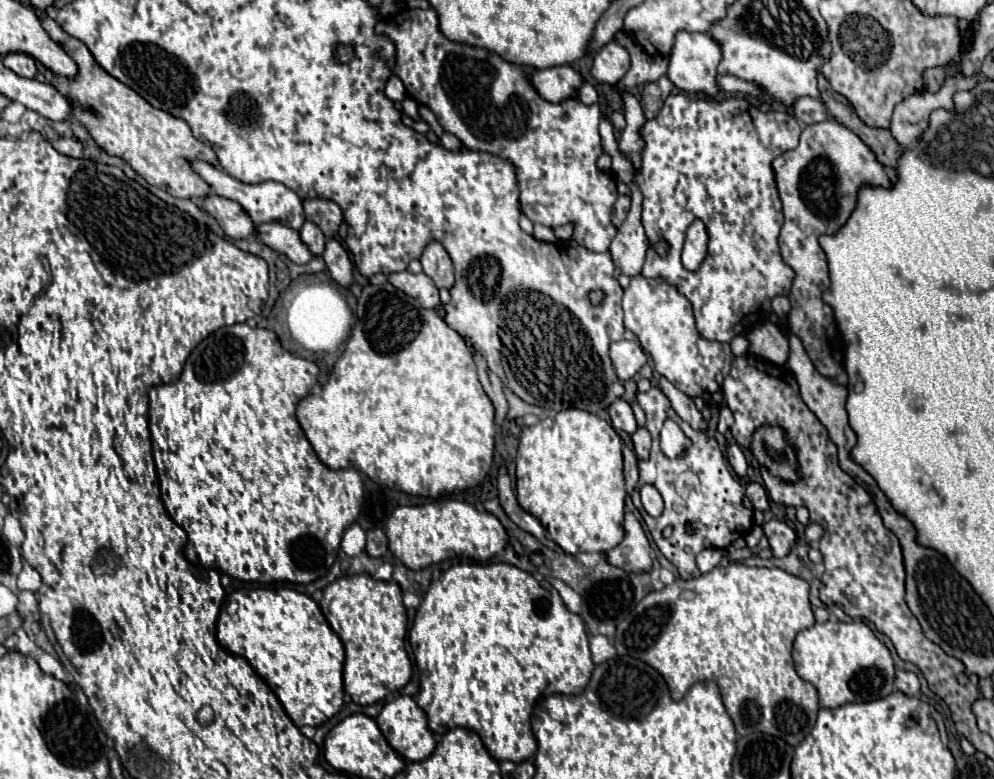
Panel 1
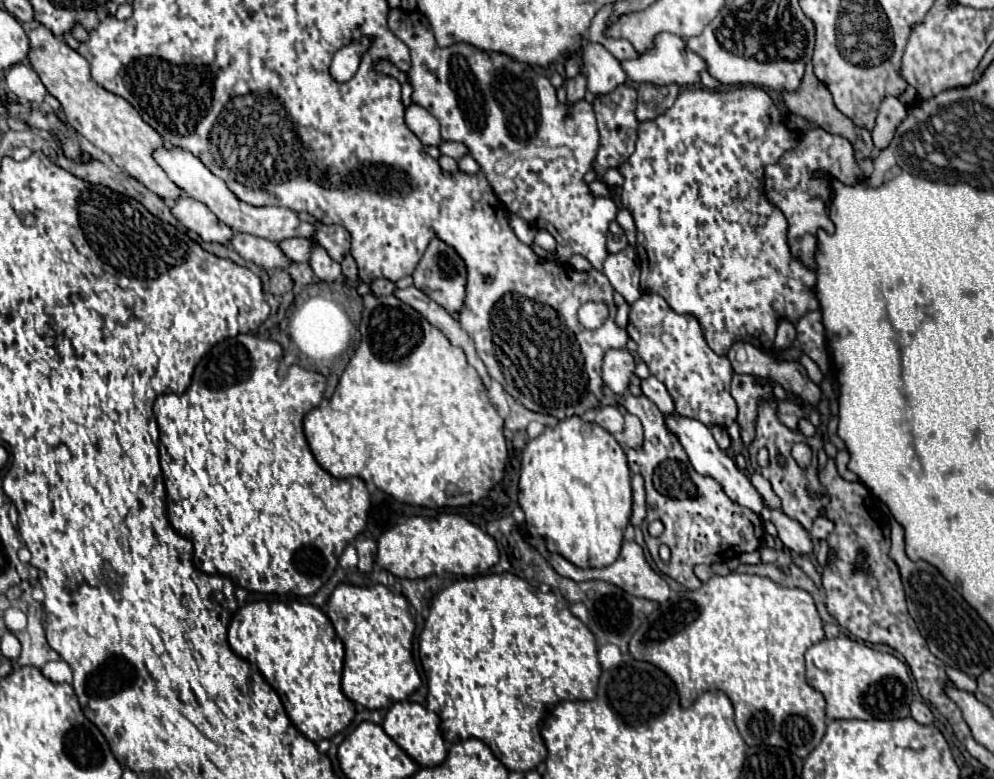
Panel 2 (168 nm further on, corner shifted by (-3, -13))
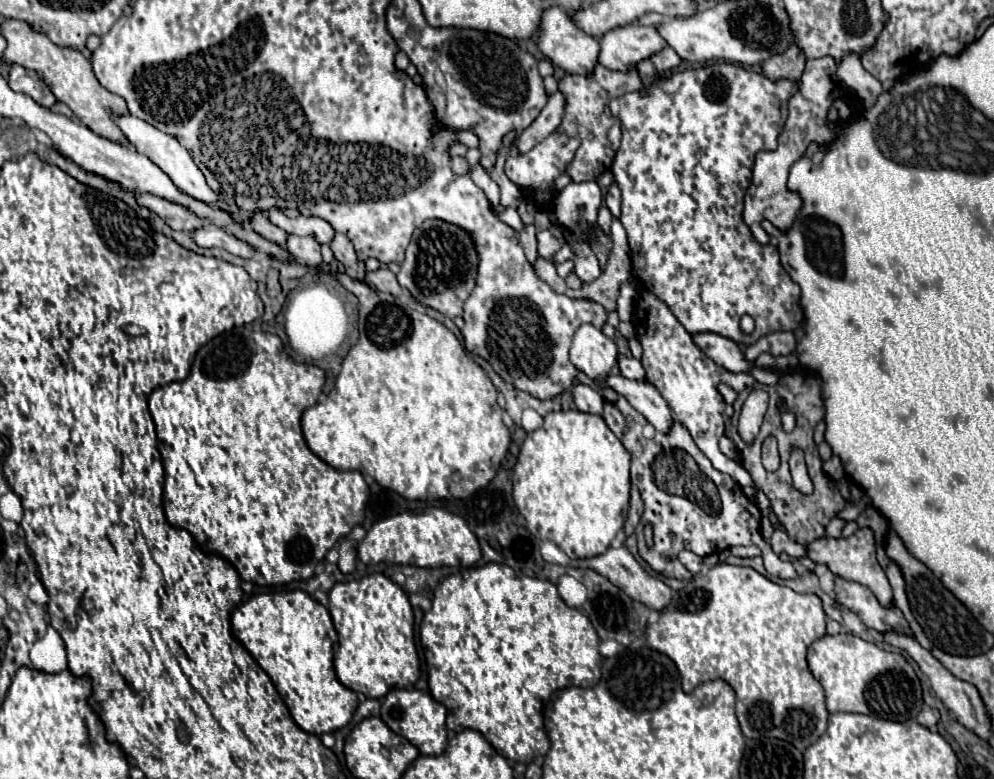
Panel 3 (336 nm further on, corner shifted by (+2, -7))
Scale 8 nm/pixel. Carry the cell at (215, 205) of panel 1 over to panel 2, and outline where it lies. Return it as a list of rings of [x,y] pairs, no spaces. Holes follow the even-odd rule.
[[[182,196],[172,206],[172,212],[188,230],[194,230],[206,242],[230,244],[230,240],[234,236],[232,228],[228,224],[220,222],[206,204],[198,202],[190,196]]]

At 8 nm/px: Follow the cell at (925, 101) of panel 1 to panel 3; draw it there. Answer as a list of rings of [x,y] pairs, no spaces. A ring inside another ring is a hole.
[[[853,52],[841,58],[841,64],[837,68],[837,76],[841,78],[841,82],[845,86],[853,88],[859,94],[859,98],[863,100],[863,104],[867,108],[871,108],[873,100],[883,92],[881,82],[863,68],[861,58]]]

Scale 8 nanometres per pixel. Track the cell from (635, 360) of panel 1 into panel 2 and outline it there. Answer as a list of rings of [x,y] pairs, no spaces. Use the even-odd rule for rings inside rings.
[[[608,350],[604,354],[604,364],[602,364],[602,378],[604,384],[614,392],[614,394],[626,394],[628,386],[632,384],[632,374],[634,374],[636,362],[628,350]]]

